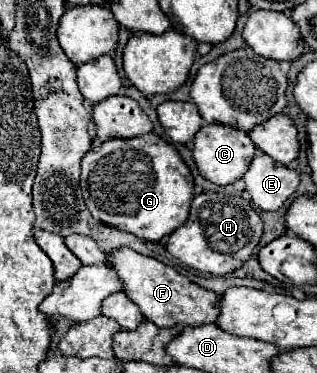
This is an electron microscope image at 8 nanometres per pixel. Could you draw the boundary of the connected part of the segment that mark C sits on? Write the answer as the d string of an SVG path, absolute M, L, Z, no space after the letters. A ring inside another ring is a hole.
M204 124L200 128L200 132L194 136L192 154L194 154L196 166L198 166L198 172L202 178L206 178L218 186L226 186L246 174L246 170L256 154L256 146L250 140L250 136L238 128L230 128L224 124Z

